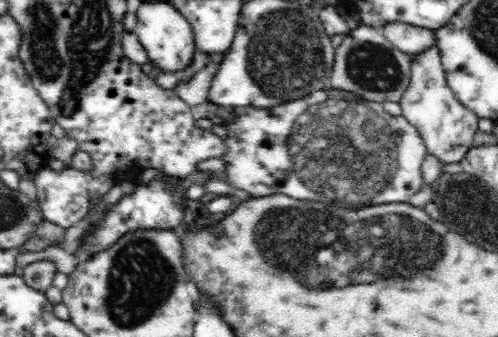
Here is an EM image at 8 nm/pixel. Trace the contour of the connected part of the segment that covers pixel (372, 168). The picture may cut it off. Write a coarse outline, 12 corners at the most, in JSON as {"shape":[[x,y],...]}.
{"shape":[[331,87],[229,108],[251,197],[407,203],[427,148]]}

